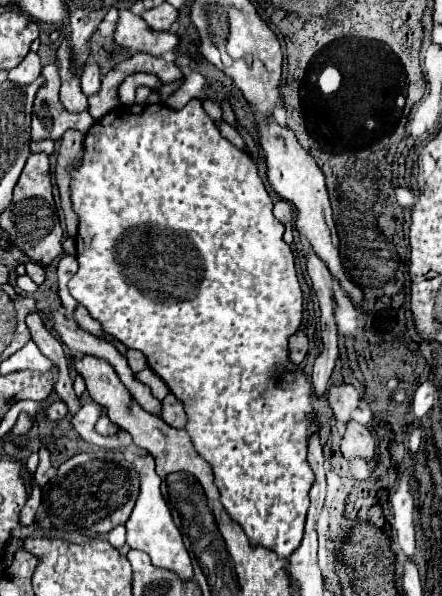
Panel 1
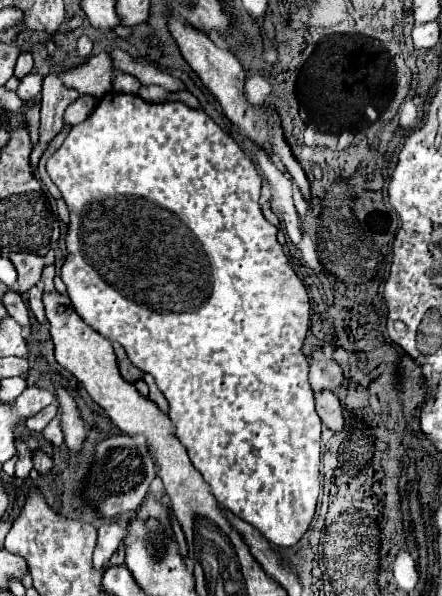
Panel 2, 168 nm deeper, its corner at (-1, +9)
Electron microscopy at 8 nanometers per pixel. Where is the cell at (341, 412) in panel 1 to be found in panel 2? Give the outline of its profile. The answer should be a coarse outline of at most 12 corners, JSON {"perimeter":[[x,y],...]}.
{"perimeter":[[313,352],[309,366],[315,396],[345,384],[335,360]]}

